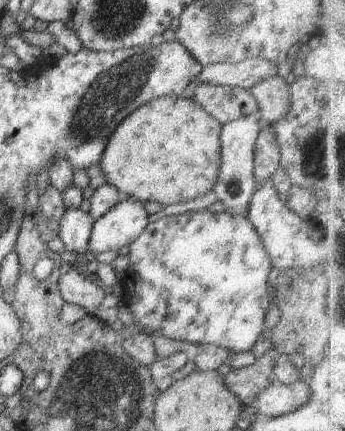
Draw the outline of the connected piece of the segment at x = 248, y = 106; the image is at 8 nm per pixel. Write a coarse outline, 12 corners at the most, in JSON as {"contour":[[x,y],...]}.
{"contour":[[197,83],[192,100],[221,126],[259,113],[239,87]]}

